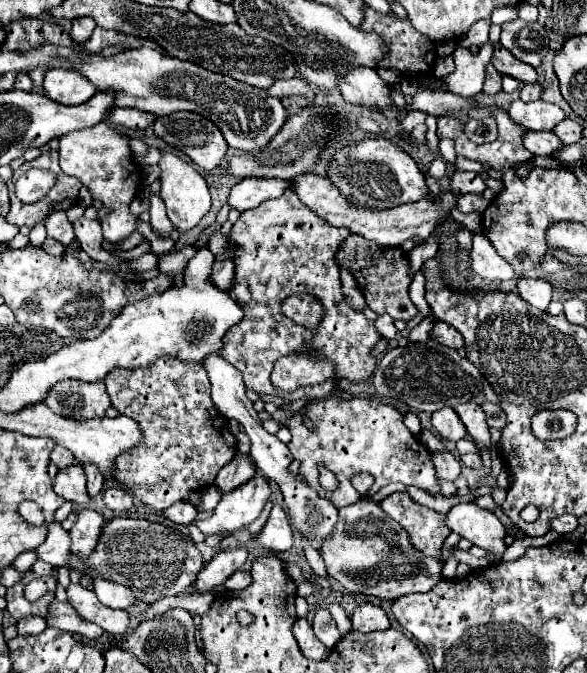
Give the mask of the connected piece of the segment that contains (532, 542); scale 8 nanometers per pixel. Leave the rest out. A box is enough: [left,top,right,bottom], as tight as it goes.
[499,531,561,563]

